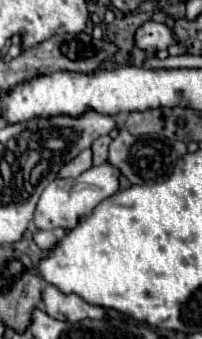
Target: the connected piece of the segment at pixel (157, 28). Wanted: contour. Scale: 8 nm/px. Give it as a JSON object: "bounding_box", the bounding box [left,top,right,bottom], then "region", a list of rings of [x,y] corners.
{"bounding_box":[135,22,175,54],"region":[[[145,22],[135,34],[135,44],[151,54],[157,50],[167,50],[173,42],[175,34],[165,22]]]}

